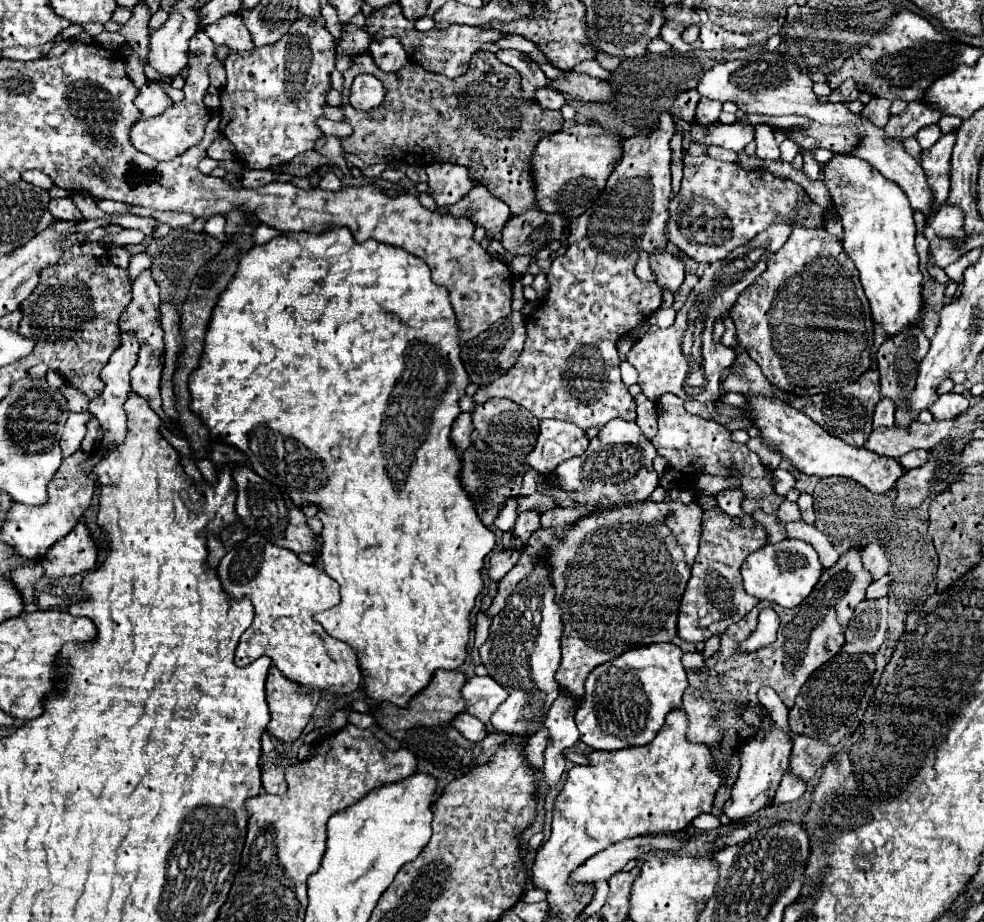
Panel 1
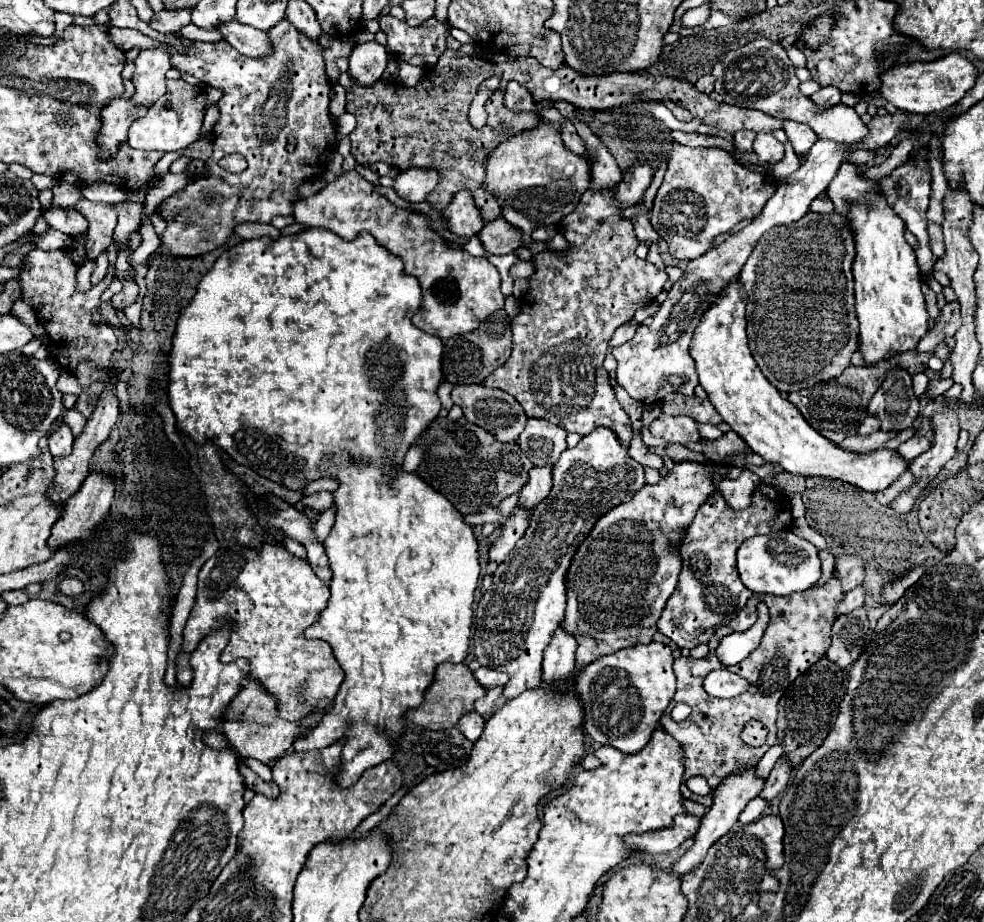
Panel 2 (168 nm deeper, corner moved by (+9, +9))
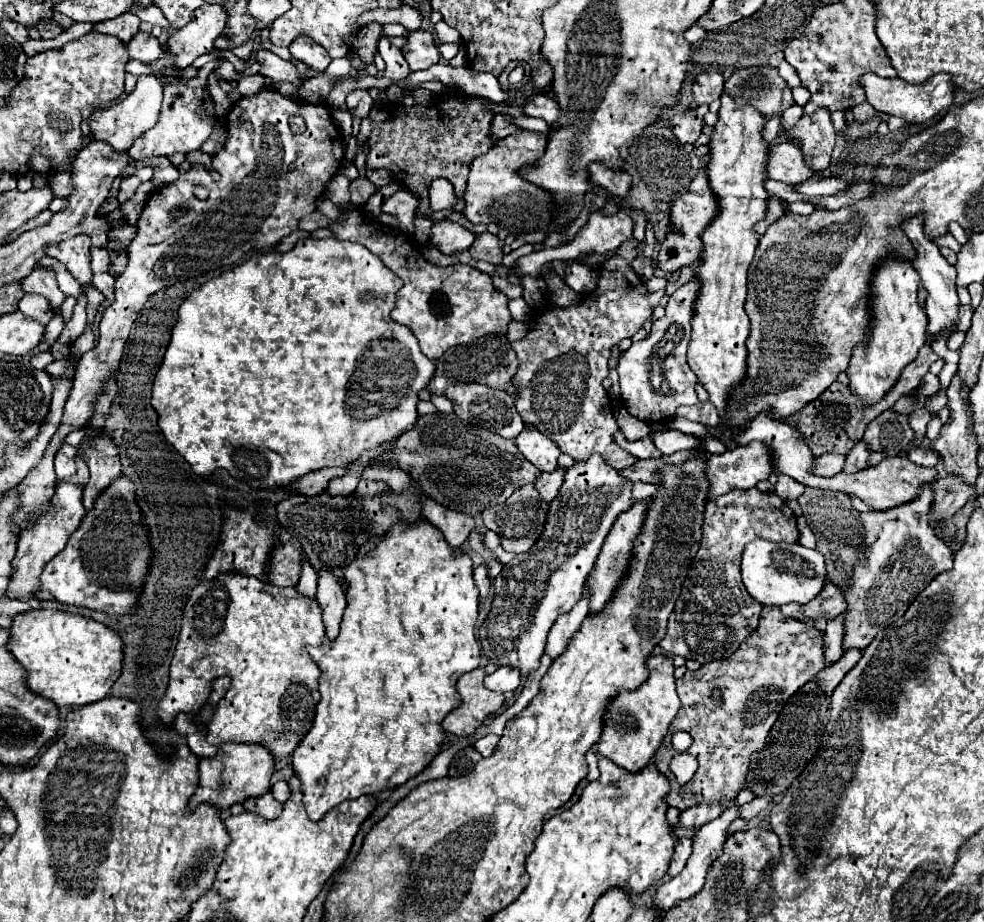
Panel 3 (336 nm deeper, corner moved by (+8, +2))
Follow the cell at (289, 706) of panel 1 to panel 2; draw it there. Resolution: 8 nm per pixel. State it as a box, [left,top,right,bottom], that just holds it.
[222,680,304,764]

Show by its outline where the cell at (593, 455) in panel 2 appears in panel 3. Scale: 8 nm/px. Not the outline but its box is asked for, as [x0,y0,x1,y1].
[479,455,635,677]

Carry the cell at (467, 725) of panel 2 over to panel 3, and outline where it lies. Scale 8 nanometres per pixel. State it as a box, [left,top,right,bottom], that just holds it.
[475,735,499,757]

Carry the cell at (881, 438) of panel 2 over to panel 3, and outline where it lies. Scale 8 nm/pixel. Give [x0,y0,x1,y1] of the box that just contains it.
[815,453,845,475]

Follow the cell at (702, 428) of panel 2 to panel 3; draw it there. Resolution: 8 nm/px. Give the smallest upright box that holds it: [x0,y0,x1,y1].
[653,429,703,455]

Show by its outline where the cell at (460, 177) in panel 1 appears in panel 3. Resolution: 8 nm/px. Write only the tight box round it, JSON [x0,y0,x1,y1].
[383,189,419,235]

